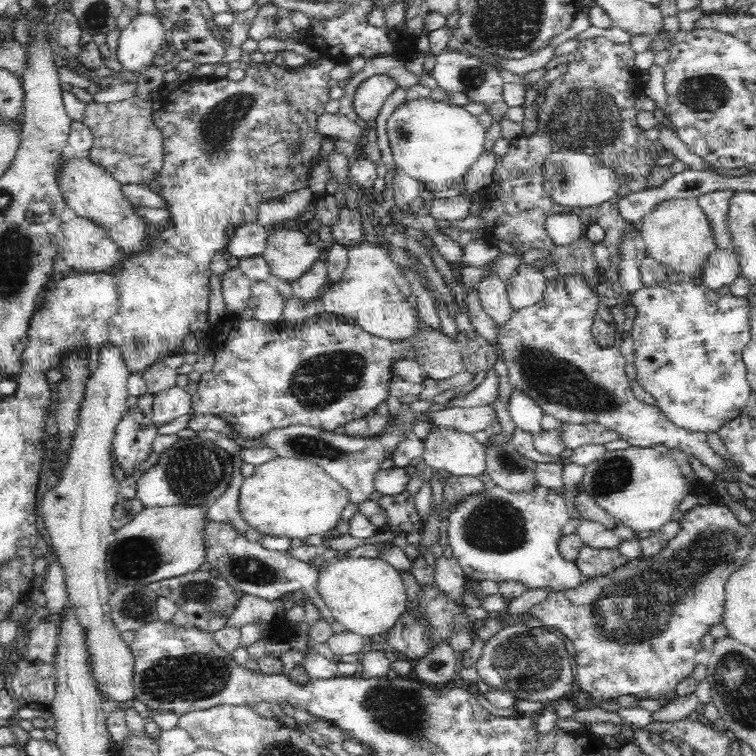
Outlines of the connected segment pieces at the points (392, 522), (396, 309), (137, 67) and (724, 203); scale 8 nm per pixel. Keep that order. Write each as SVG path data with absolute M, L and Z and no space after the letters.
M374 490L366 499L376 502L384 510L386 528L379 532L394 534L394 536L400 538L400 536L418 534L420 530L424 531L426 524L420 517L415 506L414 495L410 492L404 490L400 494L388 496Z
M363 242L349 250L346 270L336 282L331 284L330 288L321 294L320 304L323 313L351 318L366 332L382 338L406 338L412 334L412 328L416 326L416 315L412 312L417 302L406 278L401 274L399 265L392 261L386 251L372 243Z
M138 12L131 18L128 27L120 32L117 58L128 71L146 72L147 68L153 65L154 56L160 50L164 51L168 47L167 36L168 32L164 29L162 20L158 16L150 14L150 12L144 12L144 14Z
M720 189L699 196L700 206L710 221L717 248L728 250L729 253L734 252L734 245L727 220L732 197L737 192L738 190Z

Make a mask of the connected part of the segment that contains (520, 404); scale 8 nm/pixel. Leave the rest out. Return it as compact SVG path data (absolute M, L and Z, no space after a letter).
M513 392L510 415L515 426L520 430L532 433L533 436L543 432L540 426L544 414L532 398L523 396L520 392Z

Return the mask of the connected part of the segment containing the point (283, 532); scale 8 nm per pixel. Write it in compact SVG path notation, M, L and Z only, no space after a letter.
M272 458L255 466L254 473L243 479L238 488L238 511L247 528L253 528L262 536L303 538L329 535L341 519L343 509L349 504L346 490L328 473L312 462L296 458Z

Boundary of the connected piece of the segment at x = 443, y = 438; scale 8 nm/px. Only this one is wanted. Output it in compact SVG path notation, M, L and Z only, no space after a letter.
M433 426L424 439L423 461L439 474L480 476L487 472L488 447L479 444L472 435L451 432Z

